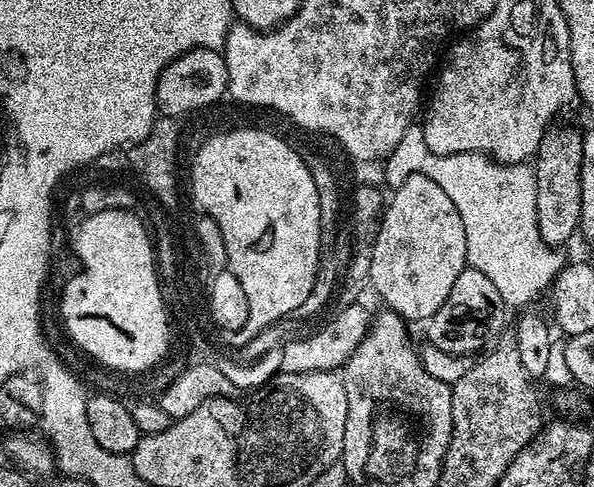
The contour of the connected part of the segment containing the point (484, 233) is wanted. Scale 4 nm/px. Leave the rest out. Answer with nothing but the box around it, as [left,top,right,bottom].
[384,123,566,307]

